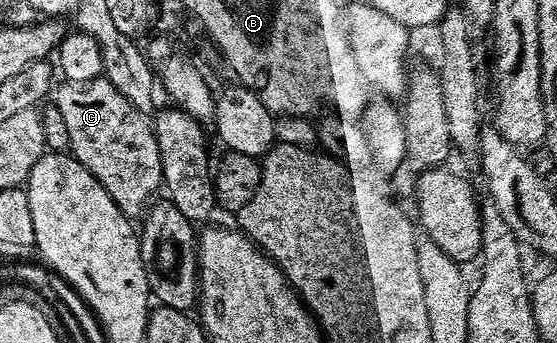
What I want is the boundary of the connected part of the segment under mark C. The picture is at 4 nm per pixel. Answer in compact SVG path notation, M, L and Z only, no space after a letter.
M98 78L87 82L65 80L61 82L61 85L59 84L55 88L55 96L57 94L55 103L59 108L59 113L63 114L64 125L67 126L70 139L68 151L100 182L103 190L107 190L115 206L119 206L119 210L123 210L125 216L140 217L146 211L150 201L158 195L157 188L159 192L163 184L159 143L153 133L150 117L139 111L134 104L127 102L107 79Z

